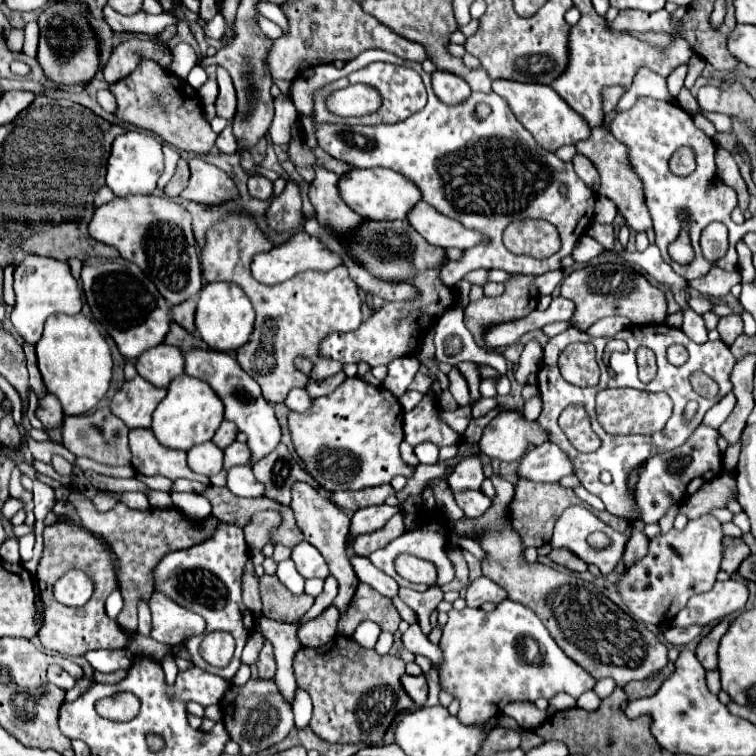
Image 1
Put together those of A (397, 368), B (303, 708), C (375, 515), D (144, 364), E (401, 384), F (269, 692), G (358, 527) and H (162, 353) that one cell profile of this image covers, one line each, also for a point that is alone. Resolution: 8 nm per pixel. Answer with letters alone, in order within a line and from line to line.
A E
B
C G
D H
F

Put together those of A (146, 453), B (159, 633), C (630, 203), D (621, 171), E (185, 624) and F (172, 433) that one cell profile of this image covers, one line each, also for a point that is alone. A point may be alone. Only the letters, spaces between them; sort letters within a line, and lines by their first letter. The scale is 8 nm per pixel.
A
B E
C D
F

